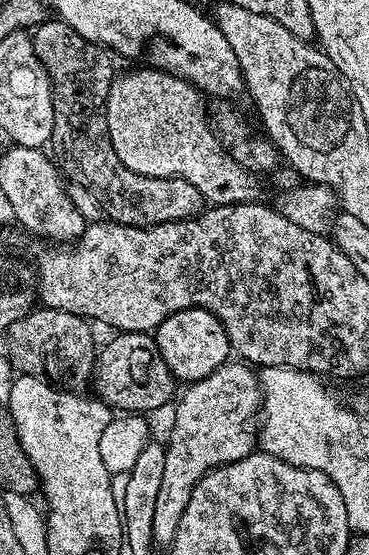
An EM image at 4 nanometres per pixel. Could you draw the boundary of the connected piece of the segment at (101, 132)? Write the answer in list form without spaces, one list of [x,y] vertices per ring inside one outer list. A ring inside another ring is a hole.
[[[47,18],[41,25],[34,28],[32,39],[36,58],[42,60],[44,70],[50,79],[54,121],[52,122],[48,144],[49,147],[54,147],[55,153],[53,152],[53,155],[56,157],[61,171],[73,183],[84,186],[84,189],[88,190],[93,198],[96,198],[96,202],[102,207],[103,213],[108,210],[116,210],[120,206],[120,202],[124,206],[124,200],[138,202],[138,204],[154,202],[150,206],[150,210],[154,214],[154,224],[163,224],[173,220],[189,220],[191,216],[197,216],[199,212],[203,211],[202,195],[200,190],[196,190],[196,186],[192,186],[192,182],[175,176],[172,178],[141,176],[132,170],[128,170],[128,166],[124,166],[120,162],[120,158],[116,158],[116,150],[112,150],[112,138],[108,138],[108,130],[106,129],[106,99],[108,98],[110,83],[114,81],[116,75],[116,69],[110,65],[110,59],[112,59],[110,49],[102,47],[101,44],[88,42],[88,38],[80,38],[80,34],[76,34],[76,30],[72,30],[72,26],[68,26],[64,21],[57,18]],[[48,32],[66,32],[66,40],[70,40],[70,48],[54,48],[54,44],[50,44]]]

